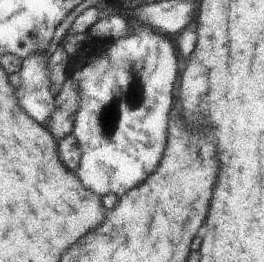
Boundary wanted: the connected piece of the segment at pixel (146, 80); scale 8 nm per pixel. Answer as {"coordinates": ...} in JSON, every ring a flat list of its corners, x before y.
{"coordinates":[[141,22,130,24,132,30,127,36,109,44,105,54,97,54,91,58,85,56,83,60,87,62,70,76,71,82,75,82,79,90,79,106,75,112,71,132,81,150,76,175,87,190,100,197,107,194,121,196,157,170,167,142,169,112,177,99,175,96,179,71,174,39]]}

